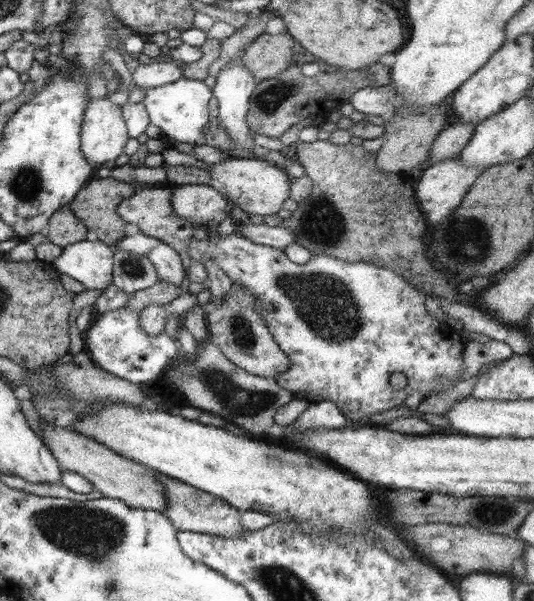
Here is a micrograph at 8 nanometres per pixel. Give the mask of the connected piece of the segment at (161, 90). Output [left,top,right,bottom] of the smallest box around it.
[144,77,213,146]

